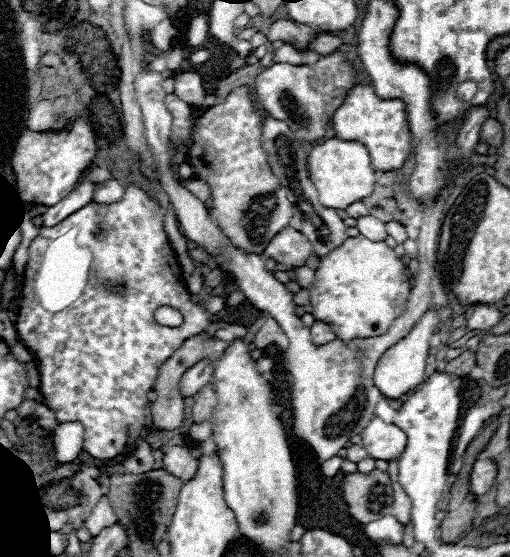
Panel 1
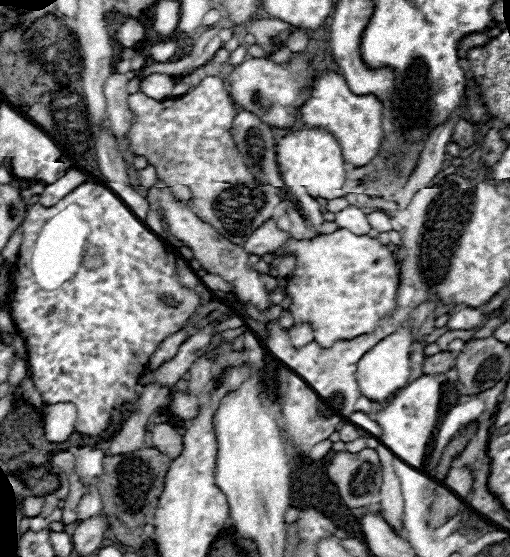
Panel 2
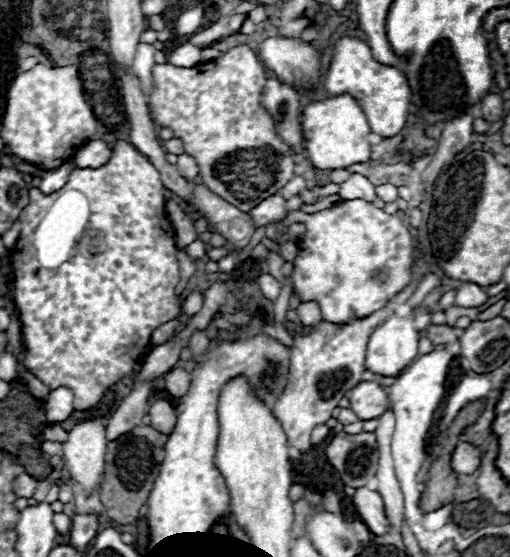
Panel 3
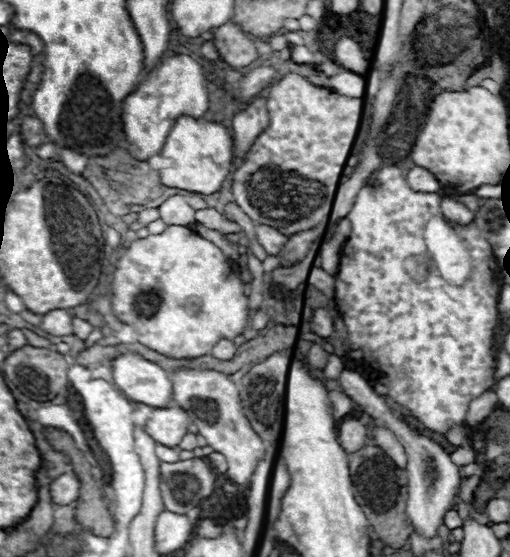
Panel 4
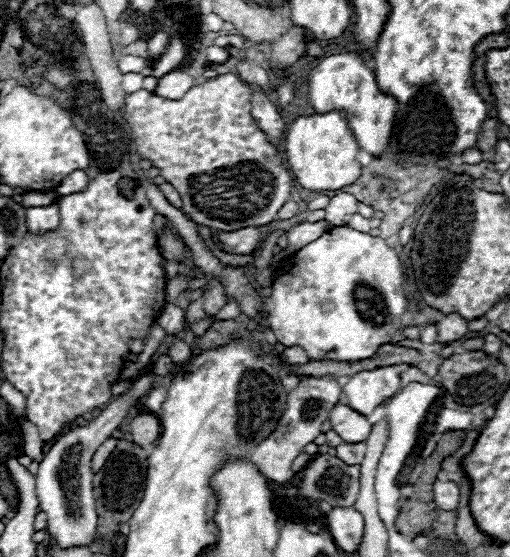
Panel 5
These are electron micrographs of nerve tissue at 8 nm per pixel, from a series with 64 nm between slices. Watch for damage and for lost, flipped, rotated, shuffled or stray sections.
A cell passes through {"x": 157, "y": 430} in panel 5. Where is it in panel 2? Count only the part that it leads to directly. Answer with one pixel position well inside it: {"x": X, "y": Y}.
{"x": 167, "y": 440}

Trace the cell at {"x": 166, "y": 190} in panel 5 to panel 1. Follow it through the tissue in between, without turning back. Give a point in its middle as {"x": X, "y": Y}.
{"x": 201, "y": 191}

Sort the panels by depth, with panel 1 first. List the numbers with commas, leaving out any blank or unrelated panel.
1, 2, 3, 4, 5

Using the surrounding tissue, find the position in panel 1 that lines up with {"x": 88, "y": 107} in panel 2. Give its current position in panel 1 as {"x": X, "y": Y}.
{"x": 122, "y": 111}

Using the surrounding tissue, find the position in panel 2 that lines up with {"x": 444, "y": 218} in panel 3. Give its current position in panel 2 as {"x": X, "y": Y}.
{"x": 436, "y": 245}

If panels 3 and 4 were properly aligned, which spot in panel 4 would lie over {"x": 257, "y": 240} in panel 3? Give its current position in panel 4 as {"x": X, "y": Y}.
{"x": 273, "y": 266}

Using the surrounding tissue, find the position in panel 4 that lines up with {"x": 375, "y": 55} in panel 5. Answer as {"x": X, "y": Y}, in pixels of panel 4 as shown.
{"x": 143, "y": 53}

